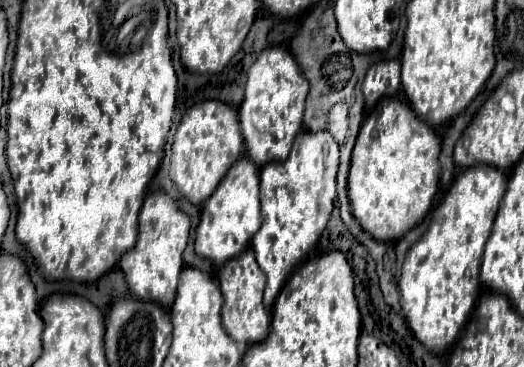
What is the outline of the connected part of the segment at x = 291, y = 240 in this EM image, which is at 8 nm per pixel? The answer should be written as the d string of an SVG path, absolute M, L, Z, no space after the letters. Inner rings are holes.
M302 131L294 139L286 161L272 161L260 171L262 225L254 233L250 247L266 275L264 305L272 307L278 291L286 283L294 265L316 245L336 201L338 143L328 131Z

